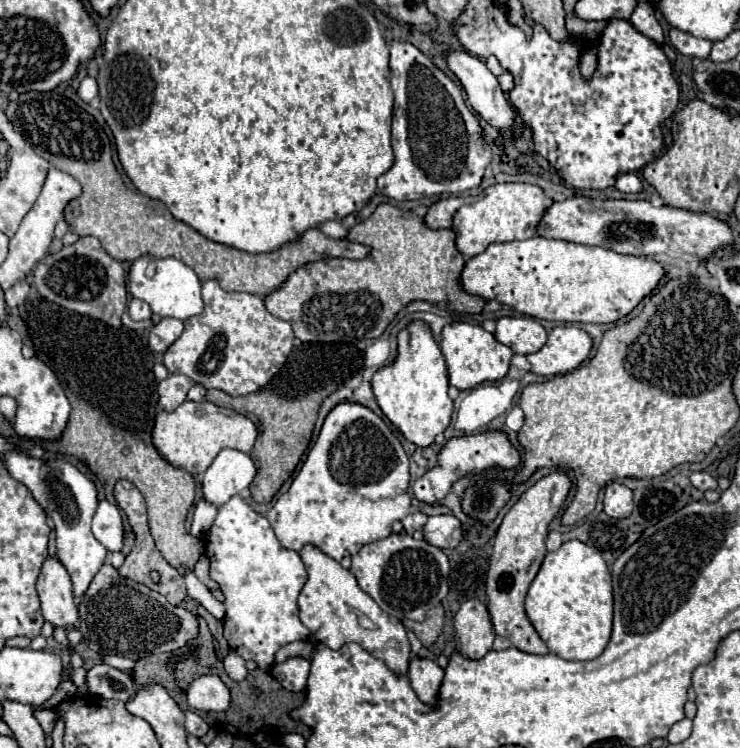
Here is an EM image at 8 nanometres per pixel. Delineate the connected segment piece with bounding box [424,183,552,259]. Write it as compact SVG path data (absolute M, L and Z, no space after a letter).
M496 183L484 189L474 197L446 197L428 207L424 215L424 225L430 229L452 225L456 233L456 247L470 259L482 253L490 243L504 243L514 239L530 239L536 235L536 221L540 221L540 213L552 205L540 187L530 183Z

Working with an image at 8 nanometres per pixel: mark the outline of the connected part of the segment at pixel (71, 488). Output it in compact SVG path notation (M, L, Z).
M10 451L6 453L6 469L10 475L24 483L30 493L36 497L36 501L42 505L42 509L54 519L54 529L58 531L58 553L56 557L62 561L66 571L72 577L74 585L74 597L80 601L98 573L98 569L104 565L108 551L100 541L90 531L94 511L98 507L98 497L96 497L96 487L90 479L86 479L74 465L68 461L62 461L62 469L54 471L50 465L46 465L42 459L34 459L24 455L22 451Z

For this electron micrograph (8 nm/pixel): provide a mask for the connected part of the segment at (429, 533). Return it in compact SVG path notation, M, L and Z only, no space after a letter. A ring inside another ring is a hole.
M454 515L430 517L424 525L424 539L440 549L454 549L462 541L462 523Z

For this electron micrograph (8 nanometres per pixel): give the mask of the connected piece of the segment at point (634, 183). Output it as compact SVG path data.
M624 173L616 181L616 189L622 193L640 193L642 191L642 179L636 173Z

